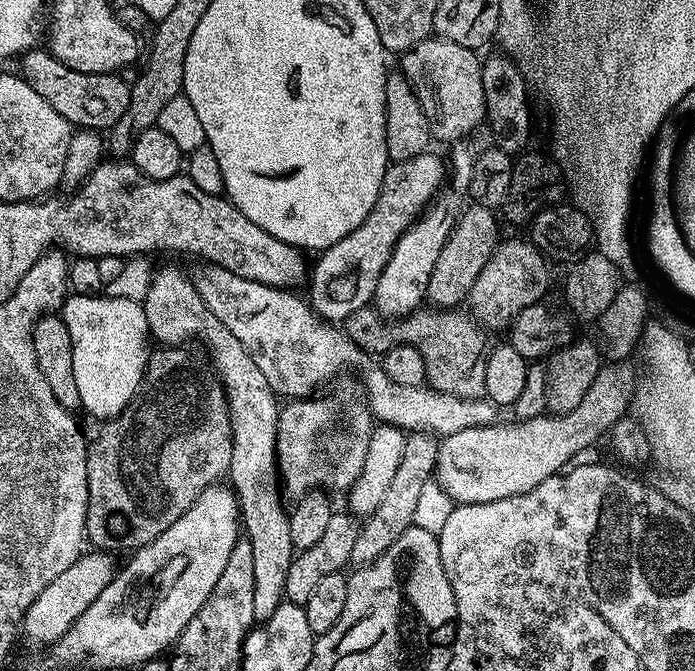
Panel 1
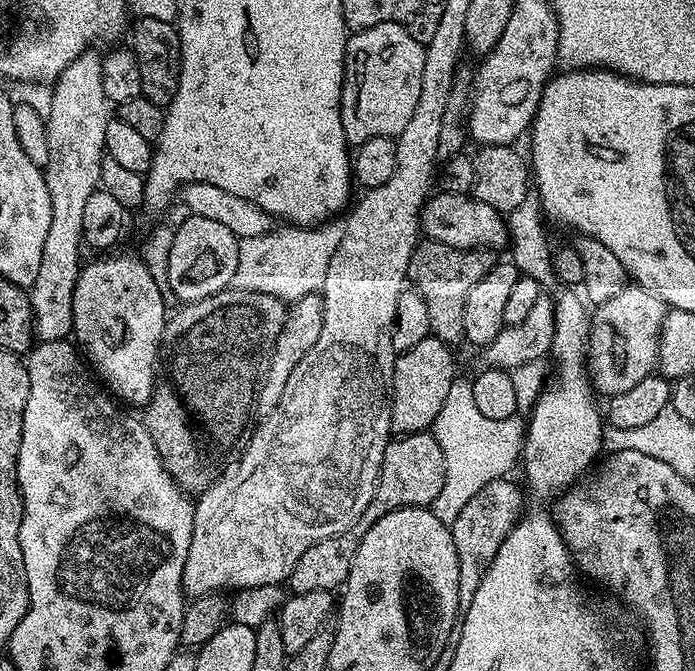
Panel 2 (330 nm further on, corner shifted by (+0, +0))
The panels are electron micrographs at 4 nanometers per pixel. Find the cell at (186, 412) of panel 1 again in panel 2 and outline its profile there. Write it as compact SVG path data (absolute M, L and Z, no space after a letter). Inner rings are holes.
M233 287L231 290L219 292L215 296L207 297L204 300L185 303L178 308L180 309L173 316L171 313L167 317L164 326L162 371L159 373L158 383L152 393L152 399L148 401L146 407L143 409L142 419L144 425L148 427L148 433L154 438L154 446L162 458L164 469L171 474L174 482L182 491L189 494L199 494L205 492L210 486L214 486L221 480L229 469L235 465L236 461L243 456L246 449L248 449L250 429L253 427L252 412L254 416L258 408L258 389L262 384L262 373L265 371L266 361L276 351L276 339L288 317L289 305L285 301L279 300L276 296L271 296L270 294L258 294L250 290Z

